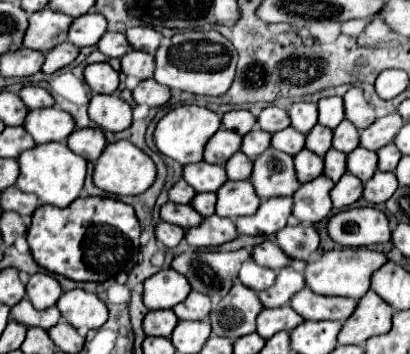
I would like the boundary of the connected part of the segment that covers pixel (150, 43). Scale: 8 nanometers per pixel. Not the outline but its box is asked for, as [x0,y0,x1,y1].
[126,27,162,53]

